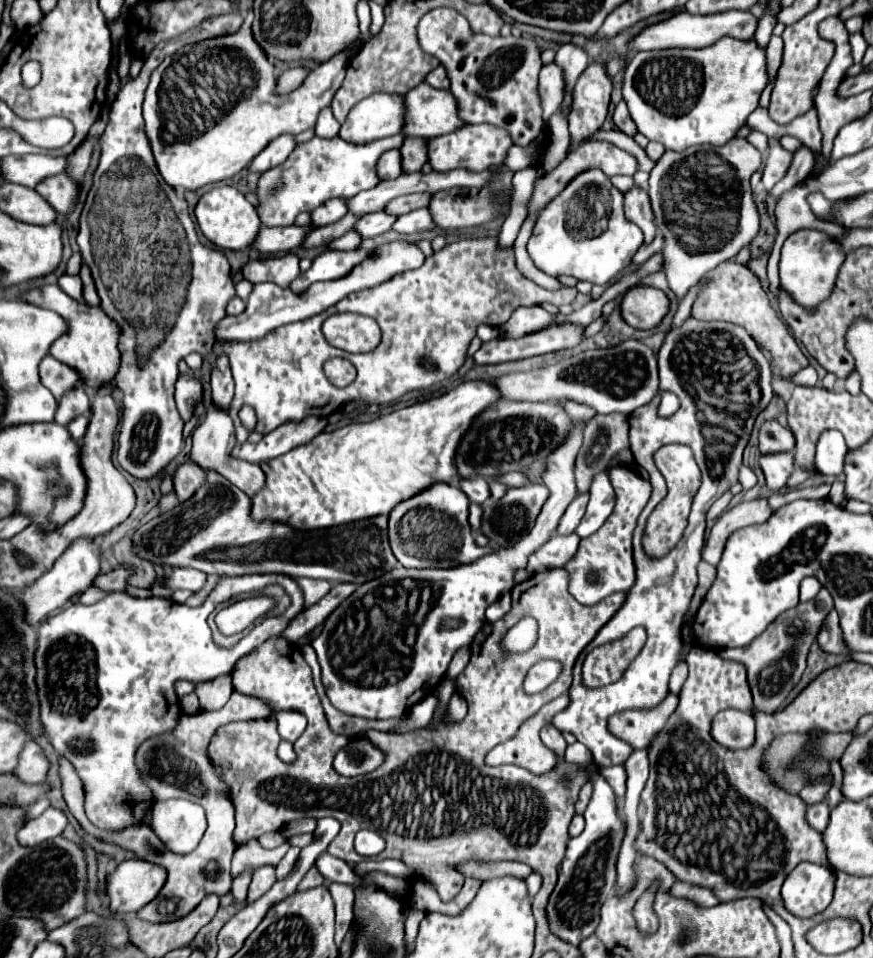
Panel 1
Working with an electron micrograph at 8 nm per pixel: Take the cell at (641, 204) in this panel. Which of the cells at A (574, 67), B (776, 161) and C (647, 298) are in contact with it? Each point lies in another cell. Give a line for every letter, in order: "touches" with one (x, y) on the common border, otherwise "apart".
A: apart
B: apart
C: apart

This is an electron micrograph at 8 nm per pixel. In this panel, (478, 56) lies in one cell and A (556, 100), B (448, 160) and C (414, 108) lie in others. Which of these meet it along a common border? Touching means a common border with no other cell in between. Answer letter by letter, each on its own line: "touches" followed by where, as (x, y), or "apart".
A: touches (539, 96)
B: touches (497, 127)
C: touches (459, 105)

